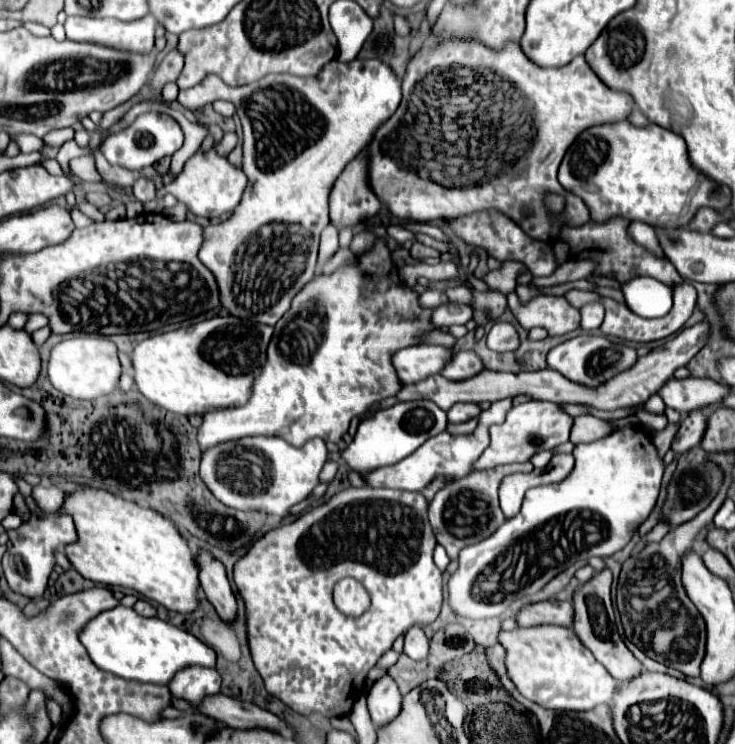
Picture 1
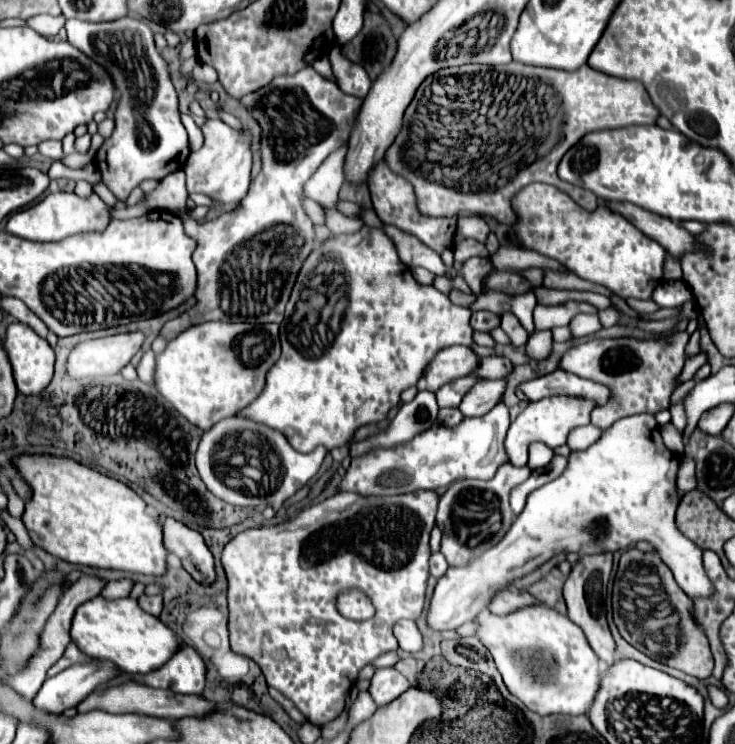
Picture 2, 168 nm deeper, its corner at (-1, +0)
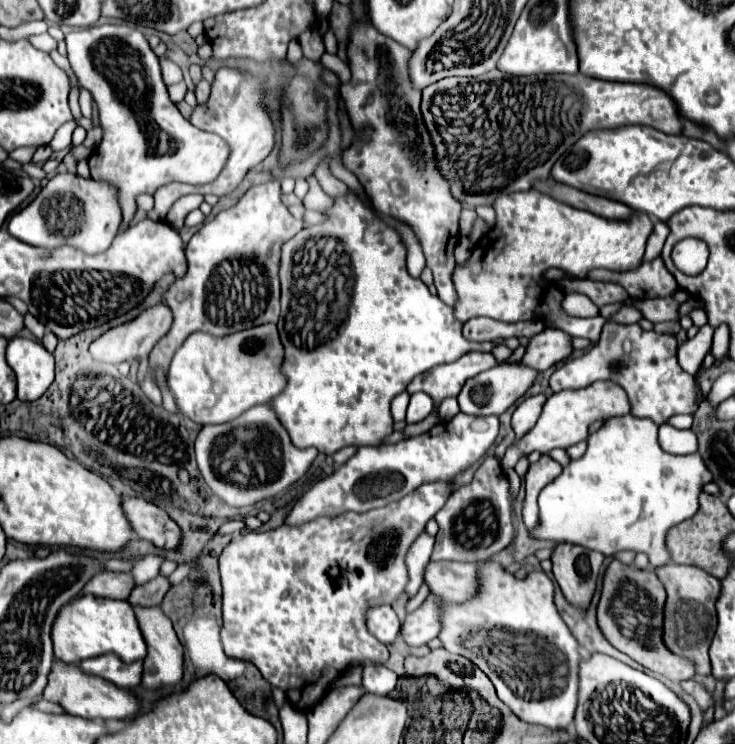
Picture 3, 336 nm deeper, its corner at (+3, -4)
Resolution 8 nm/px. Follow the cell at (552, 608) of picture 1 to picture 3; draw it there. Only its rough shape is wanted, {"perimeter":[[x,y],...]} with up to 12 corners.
{"perimeter":[[429,562],[425,582],[445,602],[471,600],[479,566]]}

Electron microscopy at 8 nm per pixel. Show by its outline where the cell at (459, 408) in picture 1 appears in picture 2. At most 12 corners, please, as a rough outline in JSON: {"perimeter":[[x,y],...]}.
{"perimeter":[[479,378],[463,396],[463,416],[481,416],[497,406],[507,380]]}

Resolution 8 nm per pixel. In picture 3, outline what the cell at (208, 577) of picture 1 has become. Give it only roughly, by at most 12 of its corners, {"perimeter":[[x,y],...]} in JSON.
{"perimeter":[[143,498],[123,510],[137,536],[175,550],[181,528]]}

